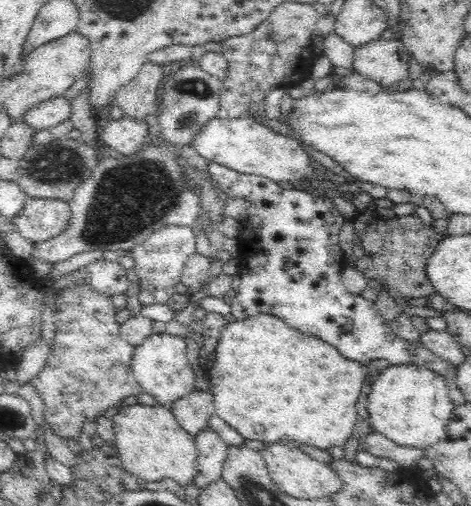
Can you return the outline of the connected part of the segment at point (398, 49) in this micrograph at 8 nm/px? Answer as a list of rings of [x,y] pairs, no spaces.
[[[370,40],[354,47],[352,71],[386,88],[398,80],[409,78],[410,59],[411,55],[401,40]]]

